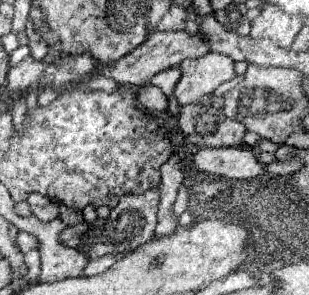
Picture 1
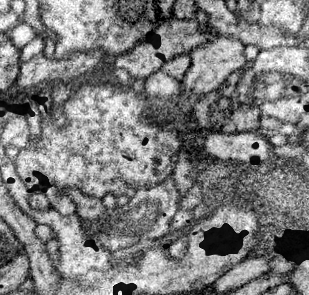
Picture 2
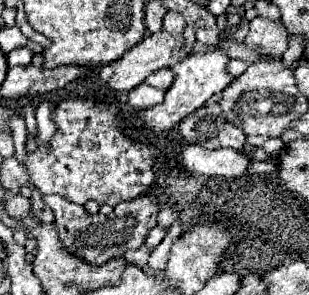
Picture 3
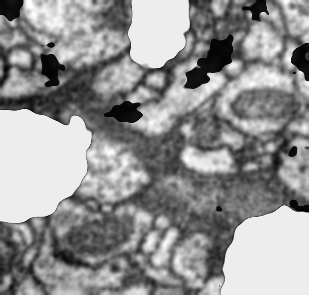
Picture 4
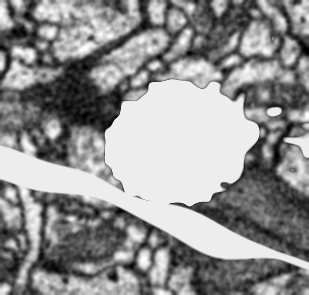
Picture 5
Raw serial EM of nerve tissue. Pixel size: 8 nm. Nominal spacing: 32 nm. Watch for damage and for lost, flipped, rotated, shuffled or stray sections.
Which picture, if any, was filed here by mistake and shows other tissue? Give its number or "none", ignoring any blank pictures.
none

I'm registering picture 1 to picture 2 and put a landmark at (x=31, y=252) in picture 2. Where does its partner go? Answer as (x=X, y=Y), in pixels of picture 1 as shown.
(x=10, y=258)

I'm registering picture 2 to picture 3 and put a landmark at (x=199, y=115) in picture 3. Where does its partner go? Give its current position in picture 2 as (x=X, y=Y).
(x=214, y=101)

